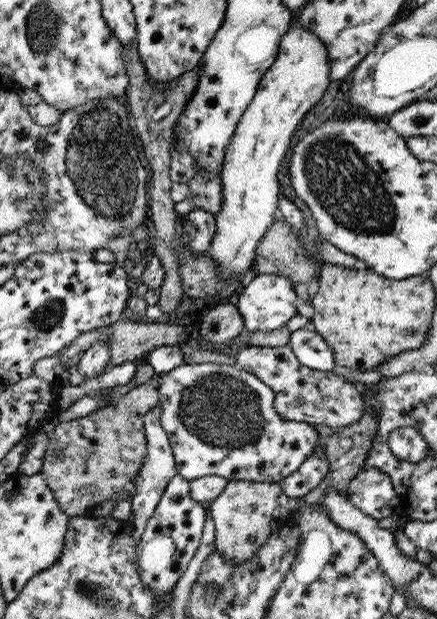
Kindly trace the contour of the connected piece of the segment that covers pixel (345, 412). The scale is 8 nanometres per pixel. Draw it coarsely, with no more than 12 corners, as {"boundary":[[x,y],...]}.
{"boundary":[[289,344],[249,345],[236,364],[274,392],[285,420],[337,429],[363,414],[362,393],[303,366]]}

